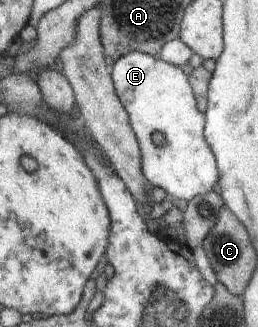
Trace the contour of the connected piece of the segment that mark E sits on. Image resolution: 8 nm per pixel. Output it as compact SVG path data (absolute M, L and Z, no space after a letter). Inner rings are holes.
M138 51L125 53L109 70L140 147L148 186L161 187L176 203L183 204L211 191L219 177L215 157L204 136L204 113L197 107L188 75L179 66ZM155 133L163 135L165 141L161 145L153 143Z

